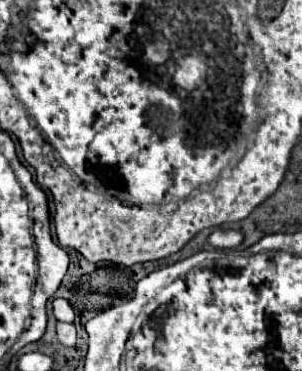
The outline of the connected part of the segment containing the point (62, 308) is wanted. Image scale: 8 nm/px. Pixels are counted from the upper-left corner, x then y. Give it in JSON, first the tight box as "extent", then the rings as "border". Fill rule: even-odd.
{"extent":[53,298,73,322],"border":[[[55,298],[53,300],[53,314],[61,322],[73,322],[73,308],[65,298]]]}

